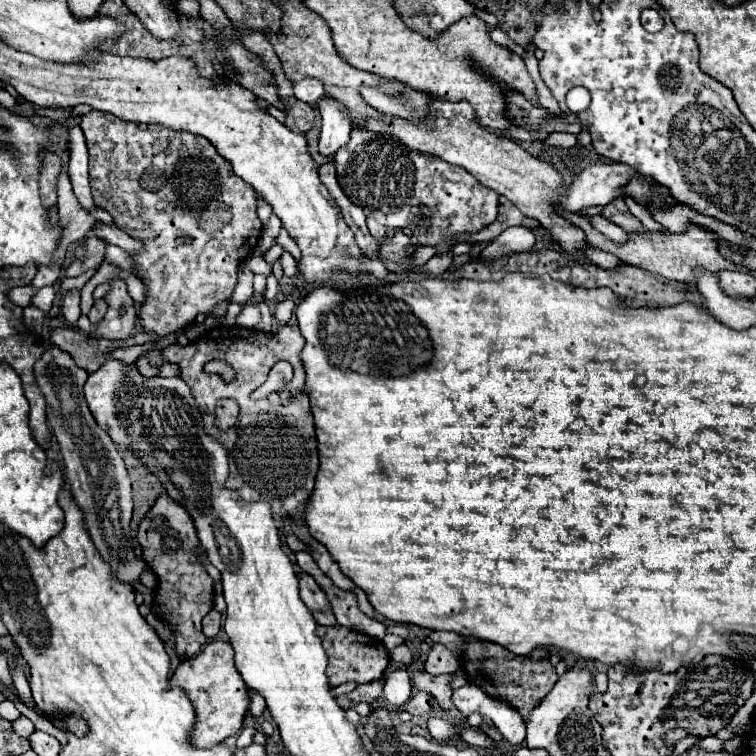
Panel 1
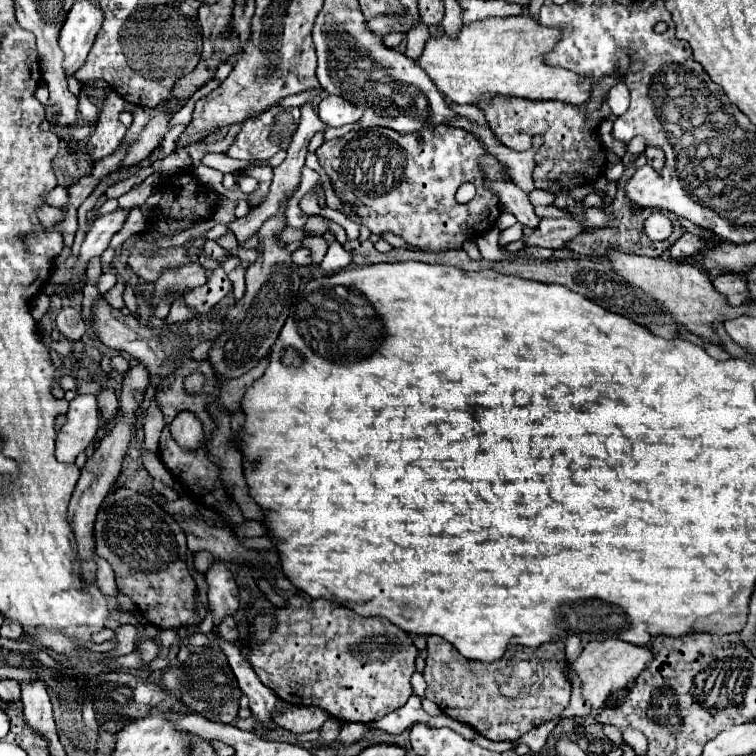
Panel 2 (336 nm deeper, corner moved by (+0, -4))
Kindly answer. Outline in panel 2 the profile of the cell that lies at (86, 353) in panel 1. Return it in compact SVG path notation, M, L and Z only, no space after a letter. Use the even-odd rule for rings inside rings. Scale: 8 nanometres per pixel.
M102 387L102 391L96 395L98 405L102 409L104 419L114 419L118 413L118 397L112 387Z

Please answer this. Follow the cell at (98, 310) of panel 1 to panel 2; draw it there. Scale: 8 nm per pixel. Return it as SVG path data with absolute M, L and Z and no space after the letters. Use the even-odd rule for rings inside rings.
M116 283L116 285L104 295L104 299L106 299L114 309L122 309L122 307L124 307L122 293L124 293L124 285L122 285L122 283Z

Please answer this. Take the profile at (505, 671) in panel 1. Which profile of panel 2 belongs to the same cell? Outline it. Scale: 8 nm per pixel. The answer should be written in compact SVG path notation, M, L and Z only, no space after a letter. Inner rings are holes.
M430 635L426 641L426 699L434 701L444 715L472 725L490 741L516 741L530 729L560 717L570 701L564 641L544 643L536 649L510 647L492 663L468 661L438 635Z

